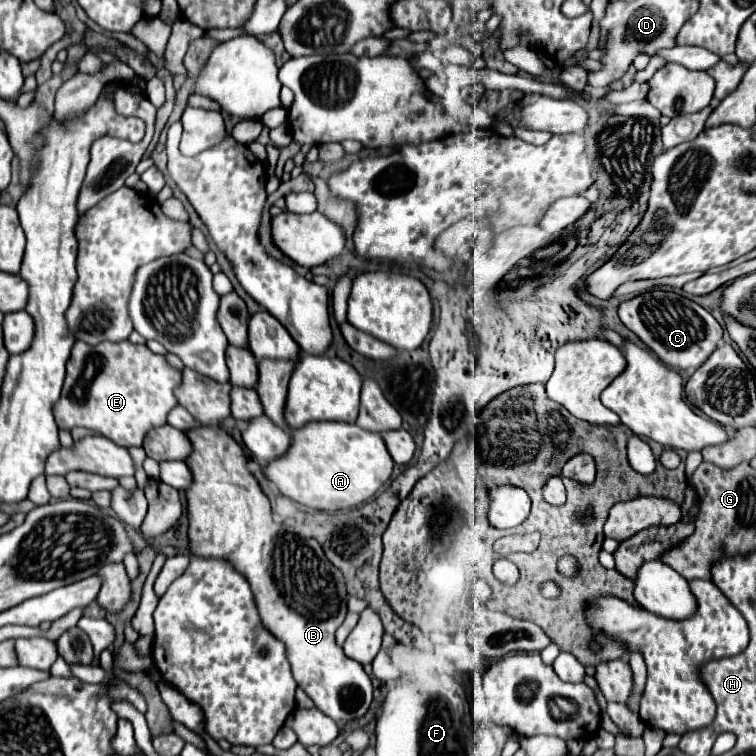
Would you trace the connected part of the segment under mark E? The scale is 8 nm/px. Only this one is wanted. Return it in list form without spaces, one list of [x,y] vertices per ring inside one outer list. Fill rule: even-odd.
[[[76,341],[66,363],[62,397],[52,407],[52,413],[62,429],[86,427],[120,447],[140,447],[150,429],[166,425],[168,411],[178,405],[174,387],[180,381],[182,373],[170,367],[164,355],[152,353],[146,345],[102,341],[92,347]]]

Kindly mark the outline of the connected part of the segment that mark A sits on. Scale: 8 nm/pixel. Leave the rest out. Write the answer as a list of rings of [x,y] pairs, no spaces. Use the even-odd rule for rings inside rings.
[[[320,421],[294,429],[288,451],[262,467],[264,477],[292,501],[318,511],[350,509],[366,503],[392,475],[394,461],[378,433],[352,423]]]

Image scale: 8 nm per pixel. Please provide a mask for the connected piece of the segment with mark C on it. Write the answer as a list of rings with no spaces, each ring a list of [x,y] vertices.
[[[652,291],[624,301],[618,309],[622,323],[634,331],[666,365],[676,369],[698,369],[718,347],[722,325],[698,303],[668,291]]]

